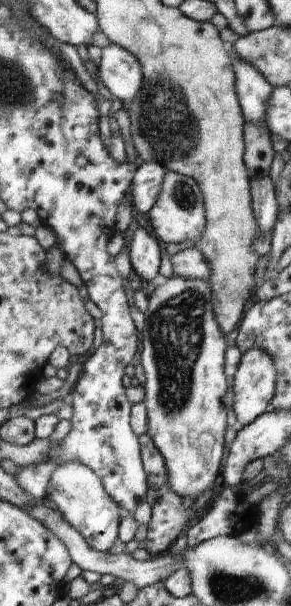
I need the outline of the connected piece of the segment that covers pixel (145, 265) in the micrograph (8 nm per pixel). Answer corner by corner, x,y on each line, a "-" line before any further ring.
138,227
134,231
130,247
132,269
142,279
144,285
152,282
152,279
158,275
158,267
162,261
162,251
158,241
152,235
148,235
144,227

